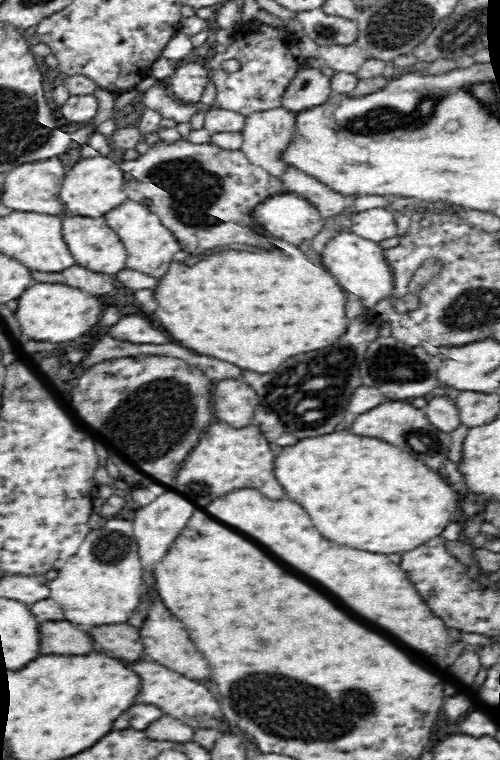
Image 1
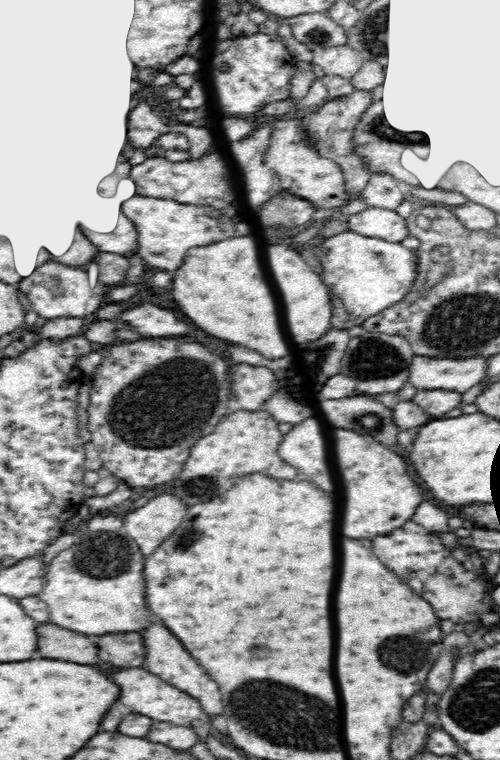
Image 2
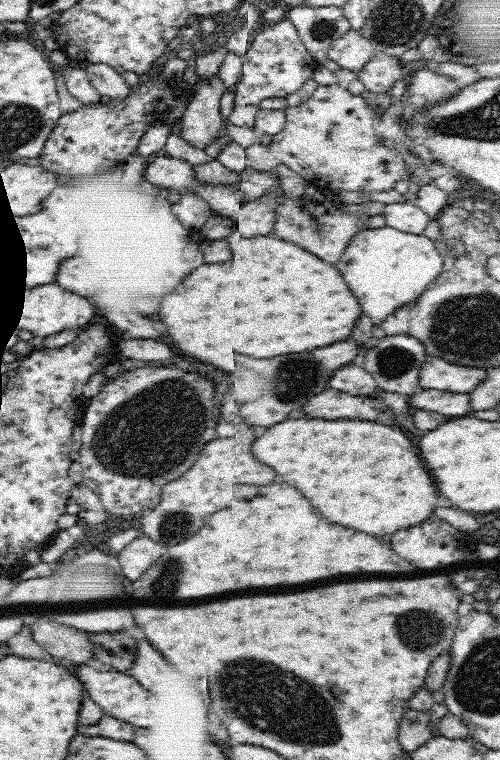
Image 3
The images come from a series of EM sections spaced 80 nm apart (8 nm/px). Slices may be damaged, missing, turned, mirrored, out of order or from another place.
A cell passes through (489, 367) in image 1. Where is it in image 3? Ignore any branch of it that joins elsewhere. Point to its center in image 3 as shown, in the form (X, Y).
(436, 373)

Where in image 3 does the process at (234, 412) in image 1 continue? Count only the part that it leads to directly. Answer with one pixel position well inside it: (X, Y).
(240, 385)

